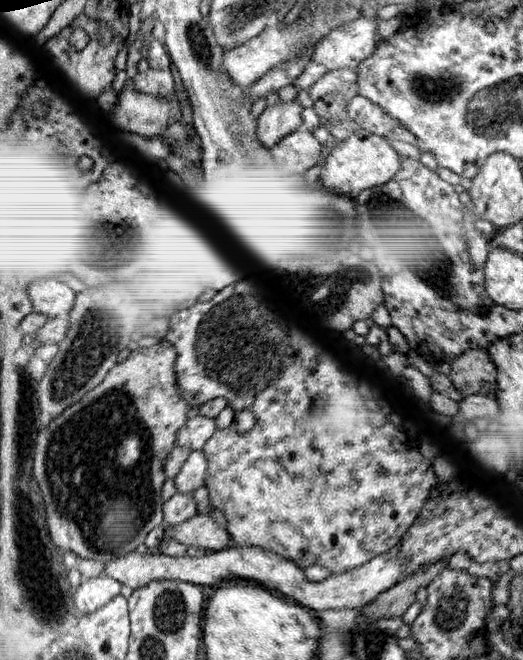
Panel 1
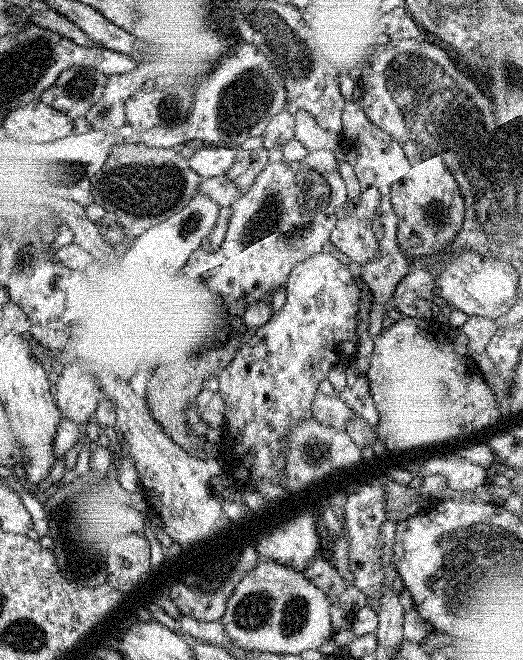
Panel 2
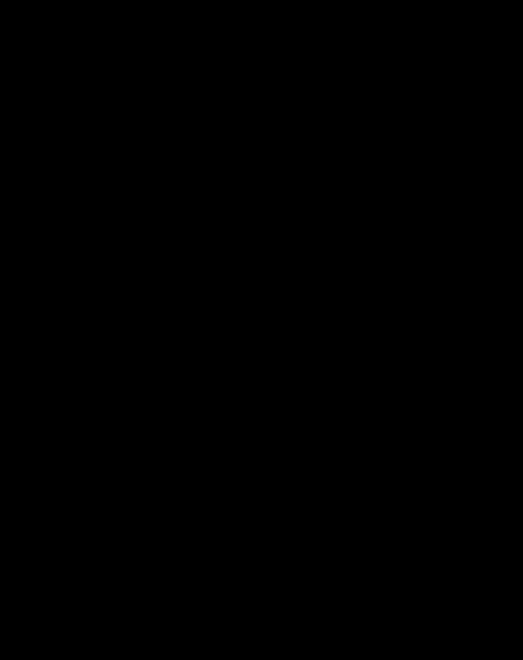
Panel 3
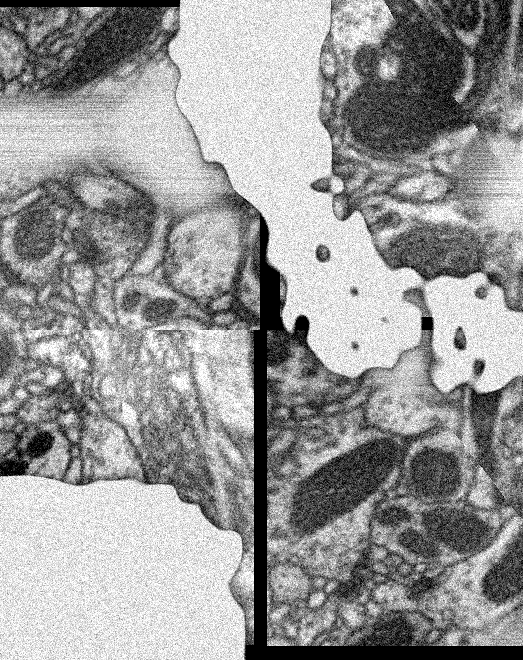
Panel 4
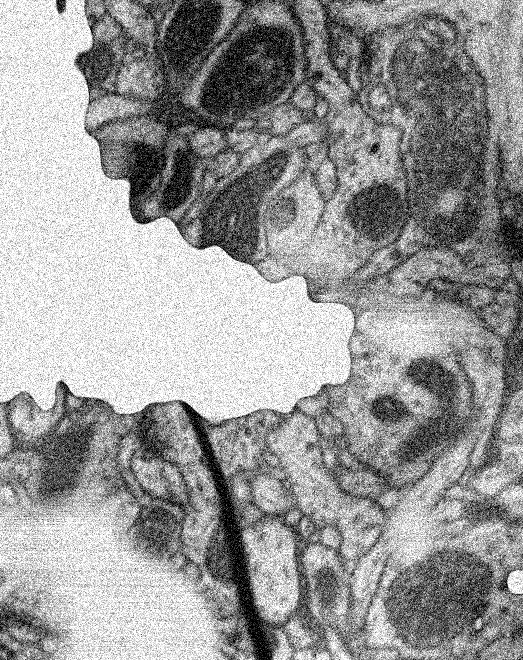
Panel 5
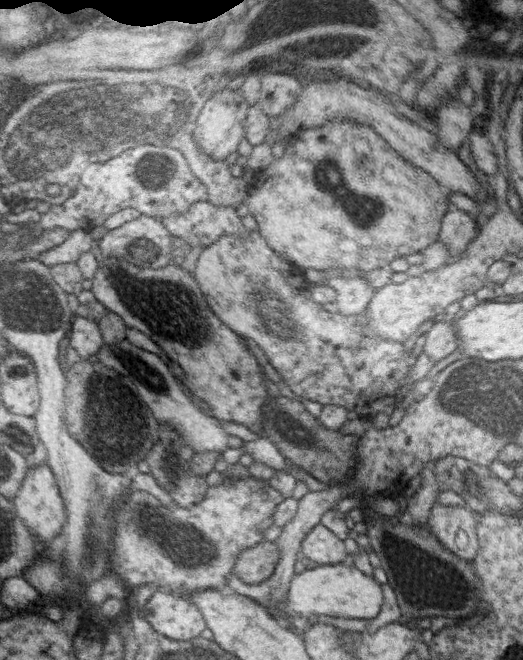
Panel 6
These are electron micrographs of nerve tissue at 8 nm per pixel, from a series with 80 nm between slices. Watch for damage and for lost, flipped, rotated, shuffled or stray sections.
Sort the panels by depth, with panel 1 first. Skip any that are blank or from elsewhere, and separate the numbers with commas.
1, 4, 5, 6, 2

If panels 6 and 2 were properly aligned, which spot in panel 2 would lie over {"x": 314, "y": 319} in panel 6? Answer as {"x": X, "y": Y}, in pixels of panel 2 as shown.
{"x": 314, "y": 376}

